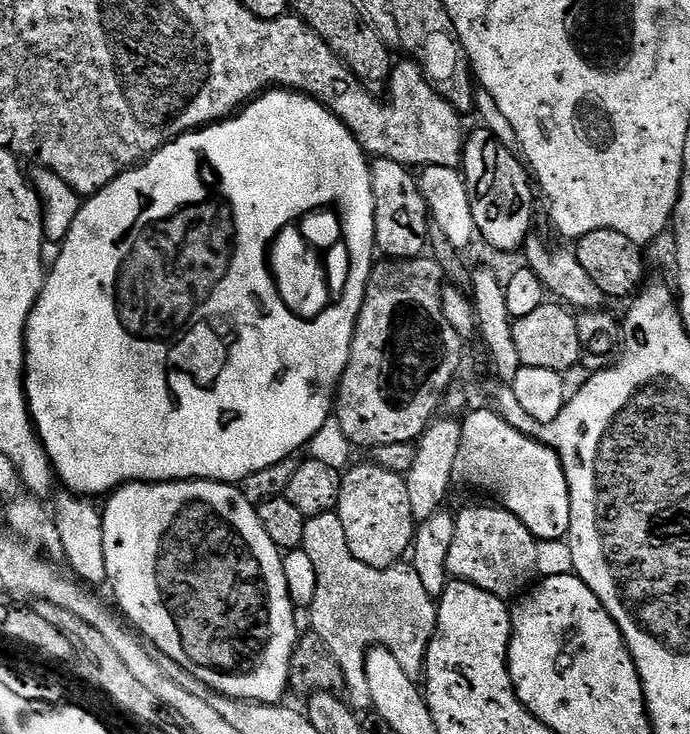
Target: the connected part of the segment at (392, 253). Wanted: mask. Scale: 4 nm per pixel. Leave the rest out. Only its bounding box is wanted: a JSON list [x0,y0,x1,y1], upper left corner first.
[371,160,430,260]

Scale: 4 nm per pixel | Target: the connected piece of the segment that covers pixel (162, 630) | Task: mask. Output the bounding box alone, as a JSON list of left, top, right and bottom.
[102,480,298,704]

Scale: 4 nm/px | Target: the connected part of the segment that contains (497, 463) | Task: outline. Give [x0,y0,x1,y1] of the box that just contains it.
[453,408,570,541]

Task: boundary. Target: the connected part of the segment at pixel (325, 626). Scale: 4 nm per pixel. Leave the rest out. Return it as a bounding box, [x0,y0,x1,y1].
[302,511,437,714]

